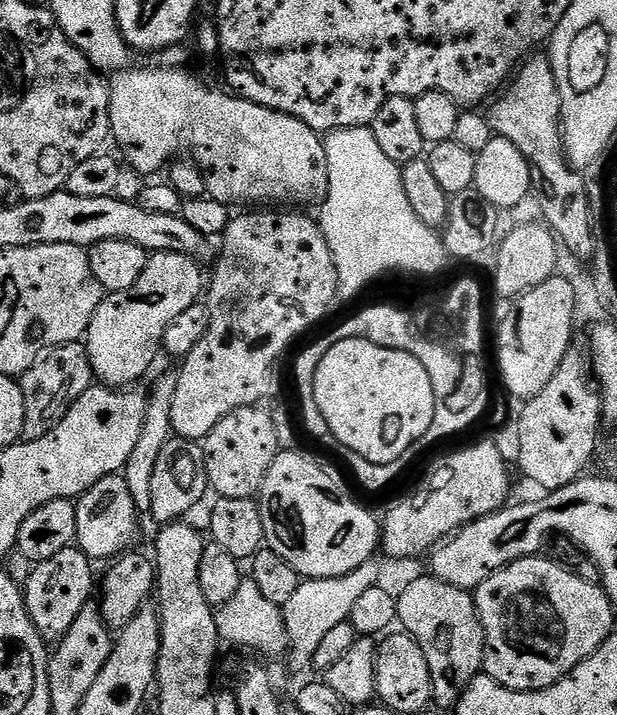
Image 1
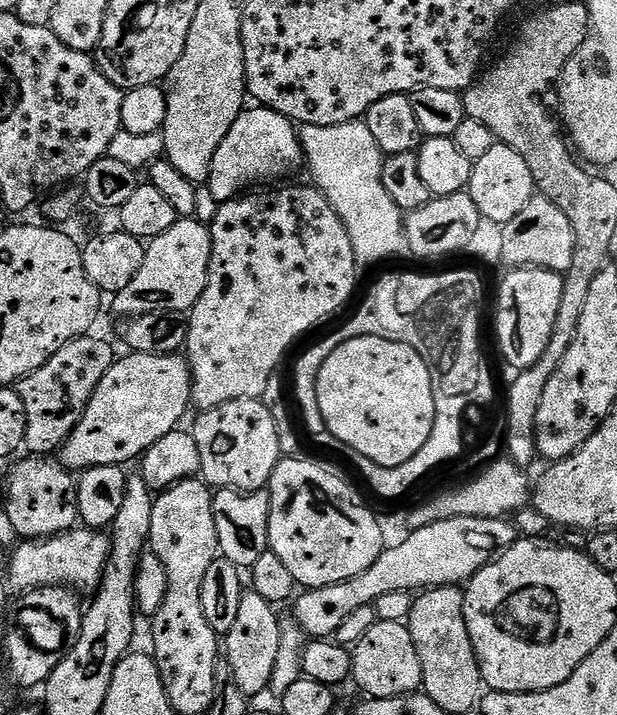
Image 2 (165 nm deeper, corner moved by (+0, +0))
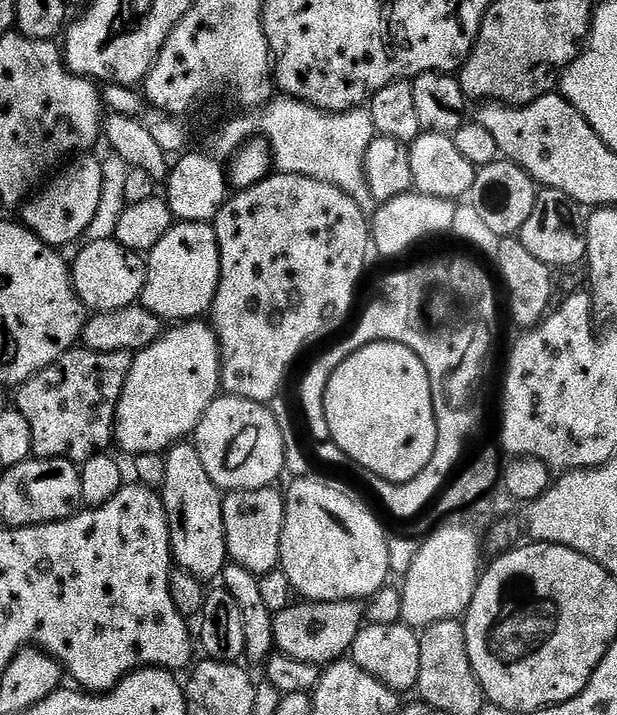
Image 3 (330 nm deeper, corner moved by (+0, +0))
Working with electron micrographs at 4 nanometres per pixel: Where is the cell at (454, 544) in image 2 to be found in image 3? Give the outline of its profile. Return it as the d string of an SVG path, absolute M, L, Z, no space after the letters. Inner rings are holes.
M293 602L286 610L275 613L272 625L276 648L298 662L331 666L352 651L358 631L356 612L348 602Z

